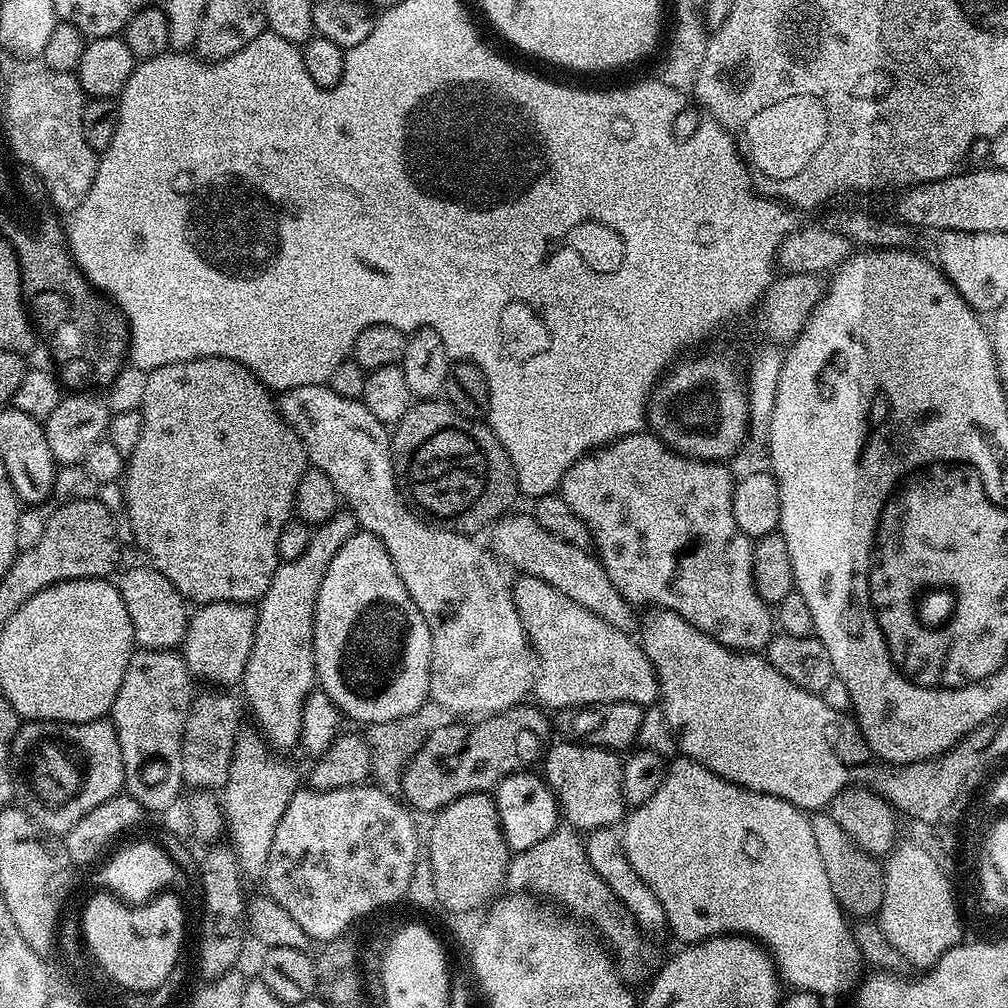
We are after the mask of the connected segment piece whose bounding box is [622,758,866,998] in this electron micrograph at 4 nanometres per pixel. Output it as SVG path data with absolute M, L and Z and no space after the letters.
M676 758L672 761L664 769L664 777L658 790L654 790L654 794L650 794L650 798L646 798L646 802L642 802L642 806L631 809L622 821L622 839L626 858L630 858L630 866L634 866L634 874L638 874L638 878L642 878L642 882L646 882L646 886L650 886L650 890L654 890L658 902L662 902L662 910L666 914L666 925L670 932L672 928L673 934L678 939L684 940L680 942L685 945L697 944L700 940L709 940L715 936L729 934L751 936L753 940L768 949L772 963L778 969L779 979L792 990L812 992L815 996L827 998L827 996L838 995L843 988L848 988L851 984L852 987L859 985L862 973L866 968L866 961L855 944L849 917L840 909L838 898L834 898L834 890L830 890L830 878L826 874L826 866L822 866L822 858L818 855L818 845L814 843L811 819L790 802L777 796L762 794L738 786L734 782L714 774L698 762L687 758Z

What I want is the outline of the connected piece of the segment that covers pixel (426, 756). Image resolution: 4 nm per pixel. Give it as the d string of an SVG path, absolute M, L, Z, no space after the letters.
M528 702L516 704L510 710L485 716L473 723L476 724L473 728L467 728L464 722L442 723L403 767L398 785L399 791L404 791L403 799L413 809L435 814L466 794L488 792L507 776L531 769L532 756L539 757L542 752L540 740L547 738L548 728L550 732L550 720L539 707L530 705Z

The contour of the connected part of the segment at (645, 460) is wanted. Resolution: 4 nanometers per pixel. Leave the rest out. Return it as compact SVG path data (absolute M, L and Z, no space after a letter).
M641 430L623 436L617 440L611 440L609 444L604 444L600 448L593 448L582 458L578 458L566 470L564 480L558 489L559 495L586 522L586 526L592 535L595 555L600 564L606 570L610 582L626 598L629 604L639 606L648 604L652 608L665 608L690 622L698 630L702 630L710 638L714 638L722 646L733 648L736 652L759 653L767 649L769 640L774 635L774 612L767 602L758 594L754 586L754 574L752 573L752 545L753 541L742 530L738 530L738 522L734 522L734 508L732 506L732 485L734 476L728 473L729 465L724 462L713 462L710 460L691 460L689 456L679 456L677 452L667 448L659 438L648 430Z

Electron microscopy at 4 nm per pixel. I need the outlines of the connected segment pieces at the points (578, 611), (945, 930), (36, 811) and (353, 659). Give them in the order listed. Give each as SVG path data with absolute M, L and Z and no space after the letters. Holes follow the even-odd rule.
M523 574L515 578L517 580L514 580L510 588L514 606L518 610L518 618L522 618L528 643L532 645L538 661L534 696L541 700L539 703L545 709L575 710L586 704L609 704L610 702L630 702L641 706L652 706L657 703L660 683L656 680L656 671L639 643L629 633L619 632L617 628L602 622L602 618L598 618L598 614L590 614L586 606L578 606L578 602L570 602L566 594L558 594L558 590L542 582L542 578Z
M904 848L904 852L896 852L896 856L891 856L884 864L884 897L878 913L880 929L905 961L909 965L917 964L920 970L936 964L956 941L956 915L948 901L947 883L940 877L939 864L939 860L924 856L924 852L916 852L916 848Z
M107 719L81 724L63 724L57 720L21 723L12 743L12 762L19 807L38 827L53 834L69 832L78 818L90 814L94 806L102 806L102 802L121 795L124 788L124 767L116 728ZM35 756L44 780L32 780Z
M357 530L322 578L314 614L314 662L319 691L331 698L341 717L365 726L406 718L430 700L430 630L374 534Z

